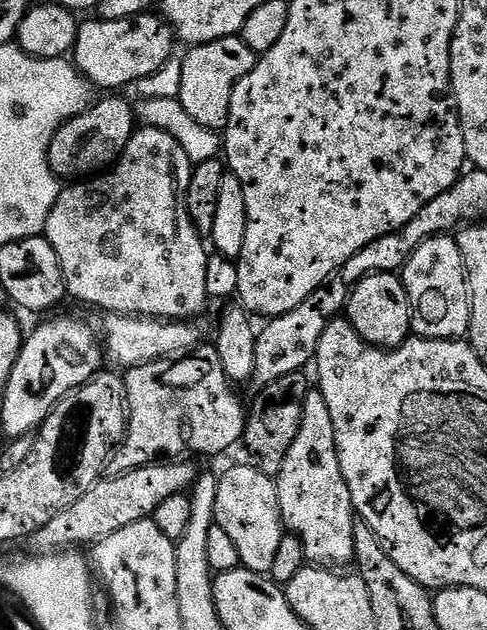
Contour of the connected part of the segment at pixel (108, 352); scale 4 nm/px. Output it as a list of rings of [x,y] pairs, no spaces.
[[[106,314],[101,333],[104,335],[104,354],[121,368],[143,366],[149,362],[174,360],[189,355],[203,345],[202,330],[190,320],[147,318],[137,314]]]

